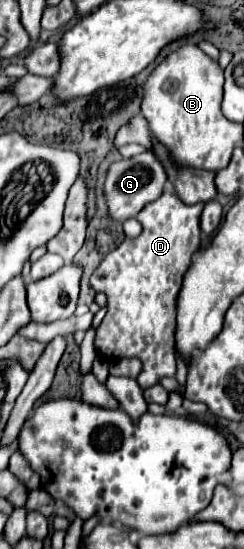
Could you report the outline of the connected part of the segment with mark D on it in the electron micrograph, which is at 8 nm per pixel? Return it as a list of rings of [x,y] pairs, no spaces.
[[[167,186],[155,202],[145,204],[137,214],[143,232],[137,238],[125,238],[101,260],[91,276],[95,292],[107,294],[109,308],[97,328],[95,348],[107,362],[113,362],[113,358],[141,358],[143,372],[137,378],[141,388],[157,384],[161,376],[175,376],[175,298],[191,256],[201,242],[199,216],[203,206],[183,204]]]

